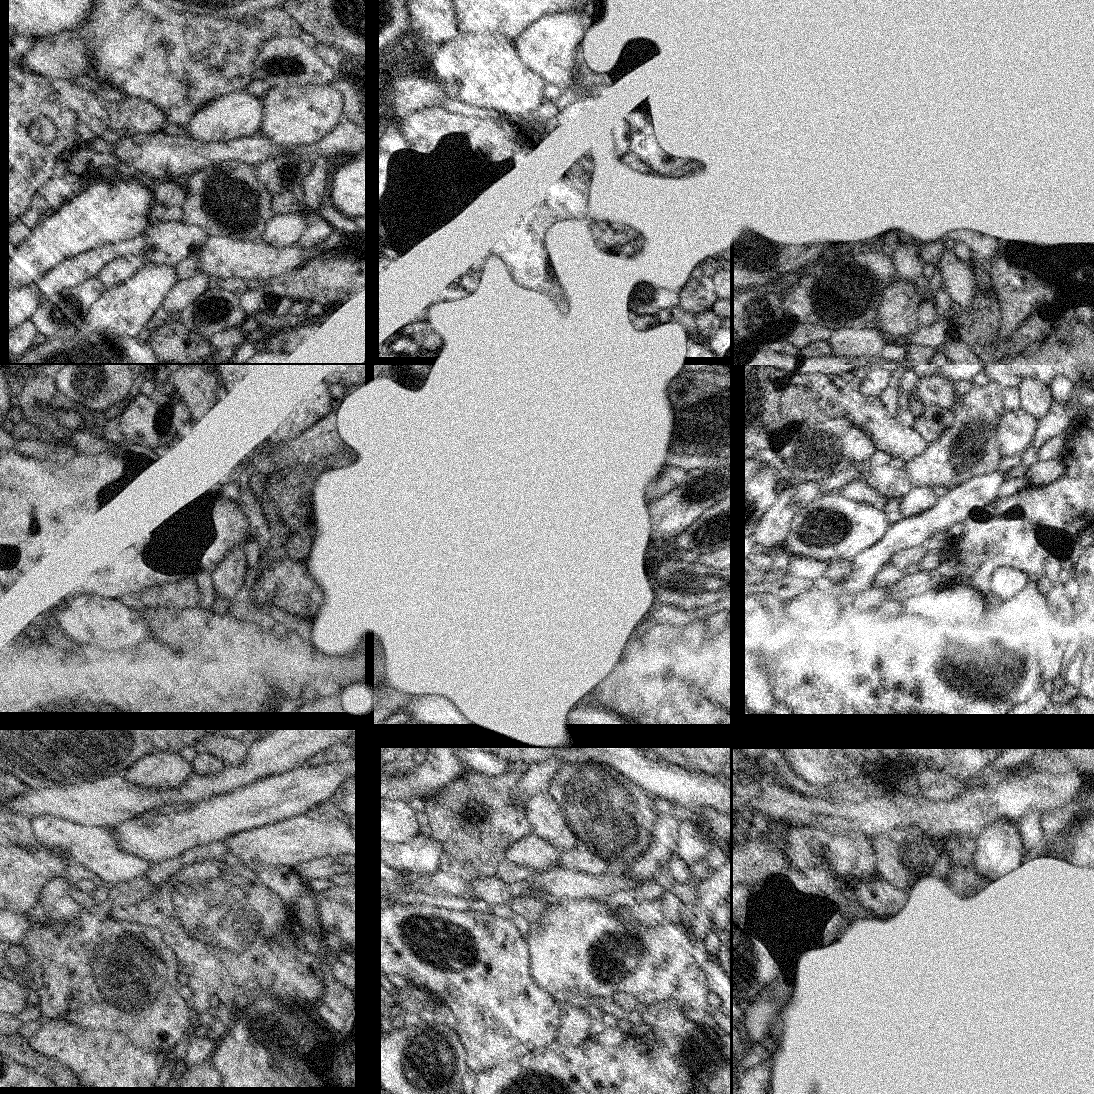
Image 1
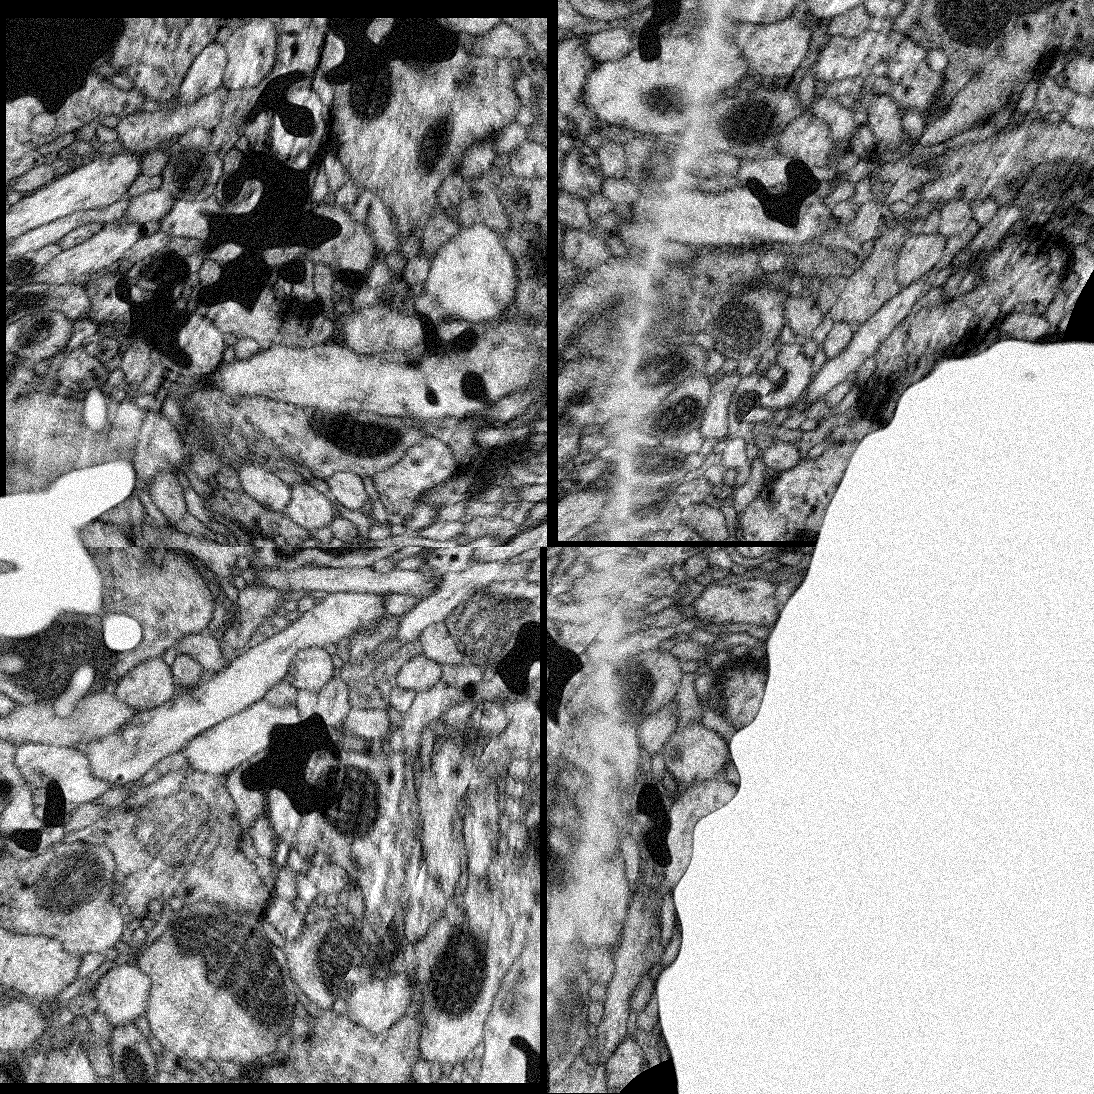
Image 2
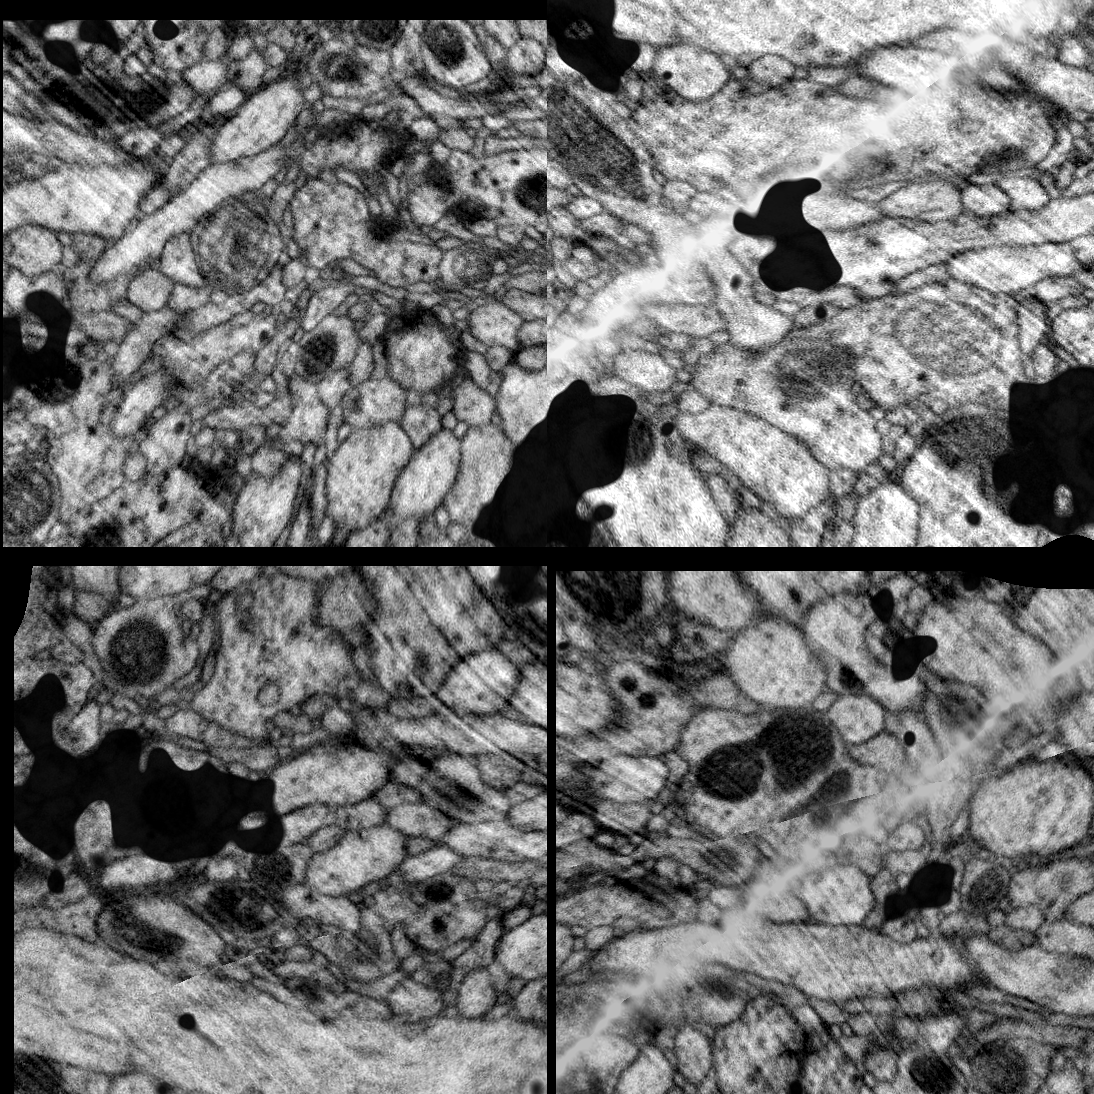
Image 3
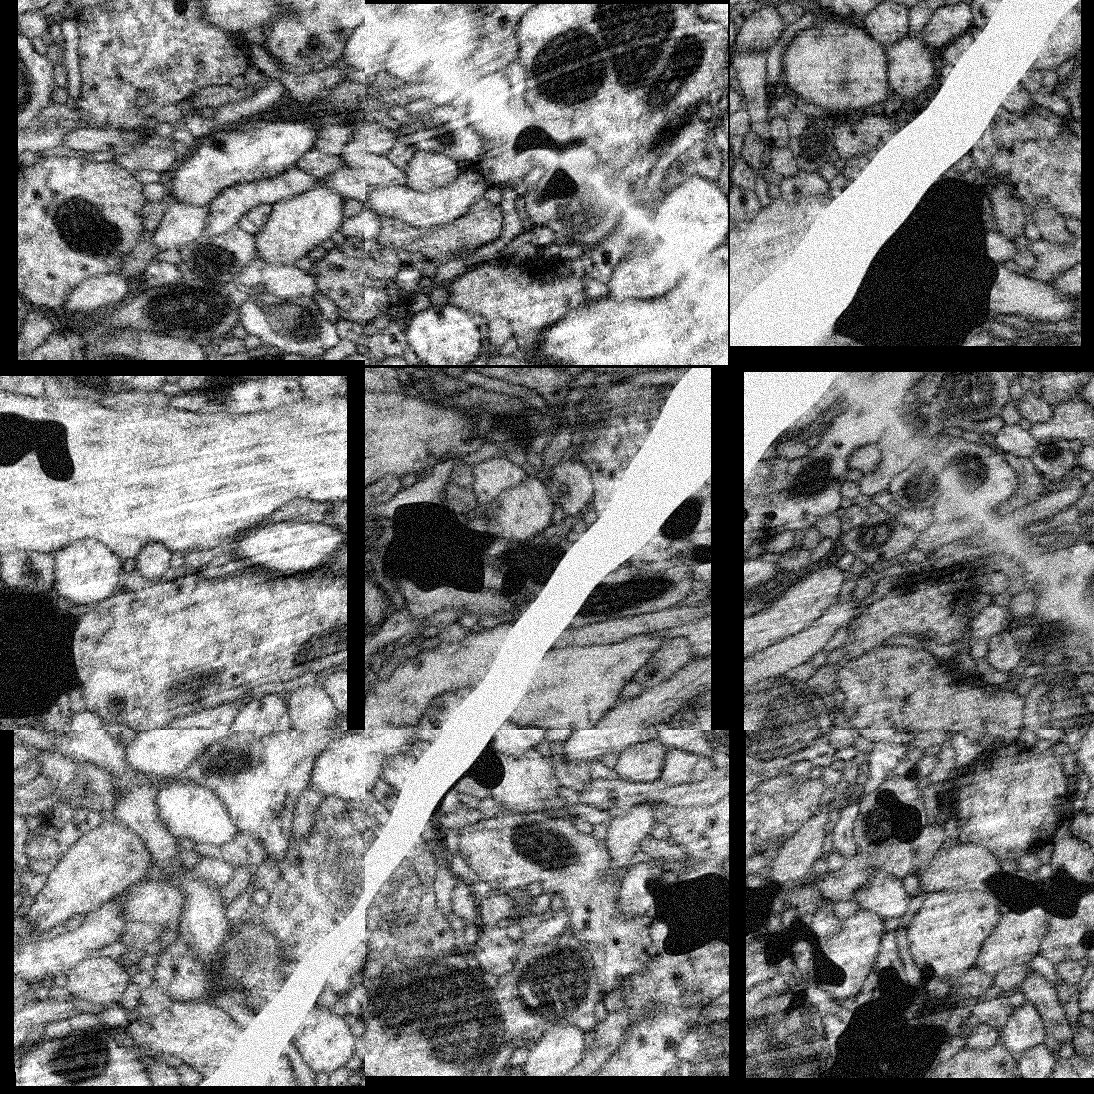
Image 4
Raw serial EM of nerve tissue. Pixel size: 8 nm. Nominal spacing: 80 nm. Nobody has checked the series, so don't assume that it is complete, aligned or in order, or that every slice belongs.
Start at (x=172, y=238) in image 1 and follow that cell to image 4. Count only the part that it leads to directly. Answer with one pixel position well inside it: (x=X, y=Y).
(x=363, y=184)

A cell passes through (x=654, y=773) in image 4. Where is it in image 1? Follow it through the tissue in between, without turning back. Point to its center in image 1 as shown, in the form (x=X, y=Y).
(x=536, y=853)

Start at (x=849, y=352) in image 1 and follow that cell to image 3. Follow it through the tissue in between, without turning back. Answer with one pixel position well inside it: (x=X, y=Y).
(x=1069, y=938)

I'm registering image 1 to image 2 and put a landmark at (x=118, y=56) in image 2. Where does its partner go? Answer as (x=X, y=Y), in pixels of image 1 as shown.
(x=121, y=66)

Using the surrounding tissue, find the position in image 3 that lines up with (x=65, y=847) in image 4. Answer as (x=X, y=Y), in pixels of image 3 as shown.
(x=611, y=273)

